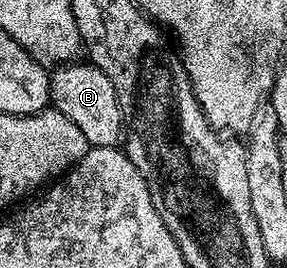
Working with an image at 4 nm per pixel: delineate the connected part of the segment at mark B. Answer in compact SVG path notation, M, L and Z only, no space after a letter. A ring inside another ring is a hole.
M65 63L55 66L50 73L50 98L54 109L70 119L85 135L89 146L121 144L126 132L124 116L118 103L118 91L114 91L114 83L91 63Z

